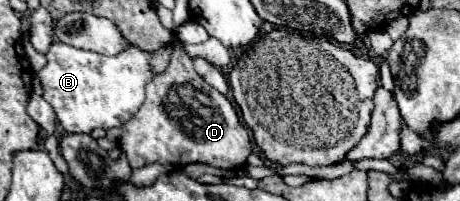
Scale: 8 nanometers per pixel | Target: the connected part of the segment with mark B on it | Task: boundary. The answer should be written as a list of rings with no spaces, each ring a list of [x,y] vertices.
[[[55,40],[47,52],[47,66],[39,70],[43,98],[53,106],[59,124],[67,132],[91,134],[95,128],[123,126],[143,104],[145,84],[153,78],[149,52],[129,46],[117,56],[103,56]]]

